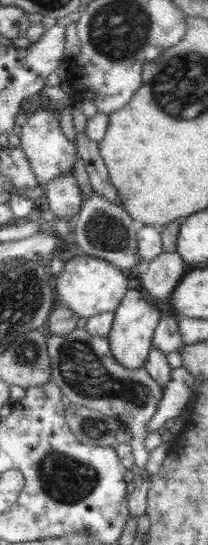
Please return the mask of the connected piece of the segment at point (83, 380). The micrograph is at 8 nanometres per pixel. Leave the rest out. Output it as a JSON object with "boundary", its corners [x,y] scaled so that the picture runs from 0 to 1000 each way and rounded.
{"boundary":[[[356,602],[317,615],[216,620],[255,701],[341,739],[476,754],[615,780],[649,853],[692,859],[716,839],[716,828],[683,817],[702,778],[750,760],[769,734],[788,728],[788,710],[769,710],[688,673],[615,677],[577,670],[543,657],[514,618],[442,618],[409,602]]]}

